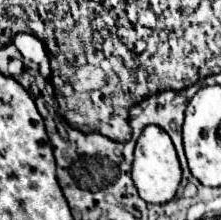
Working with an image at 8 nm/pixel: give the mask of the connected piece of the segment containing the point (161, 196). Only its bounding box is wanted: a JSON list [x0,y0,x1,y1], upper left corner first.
[132,126,182,204]

